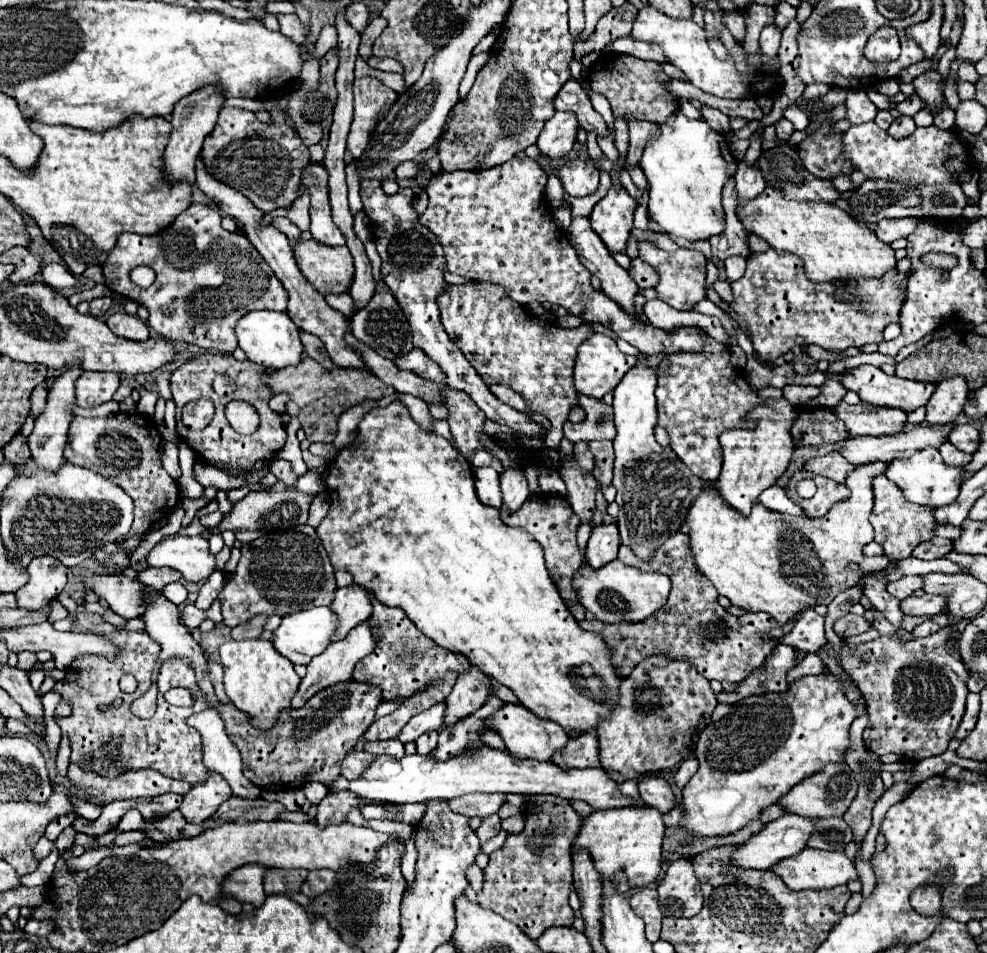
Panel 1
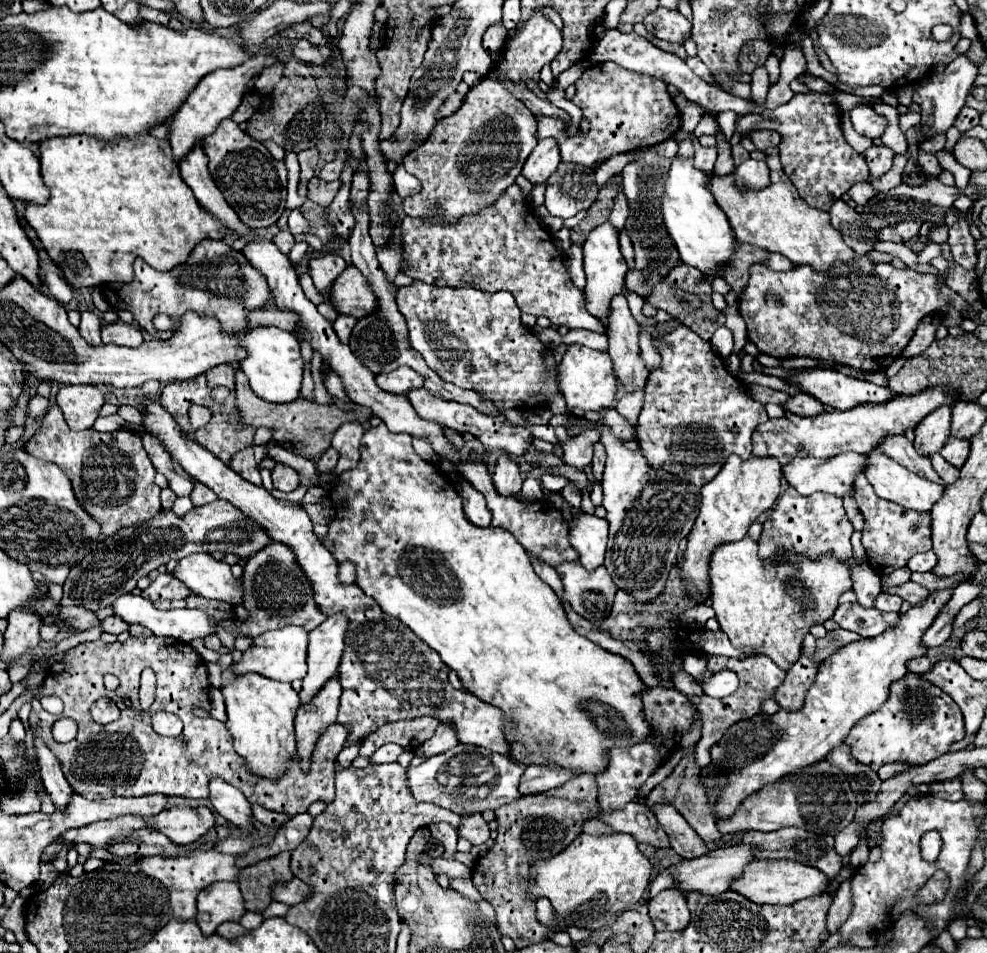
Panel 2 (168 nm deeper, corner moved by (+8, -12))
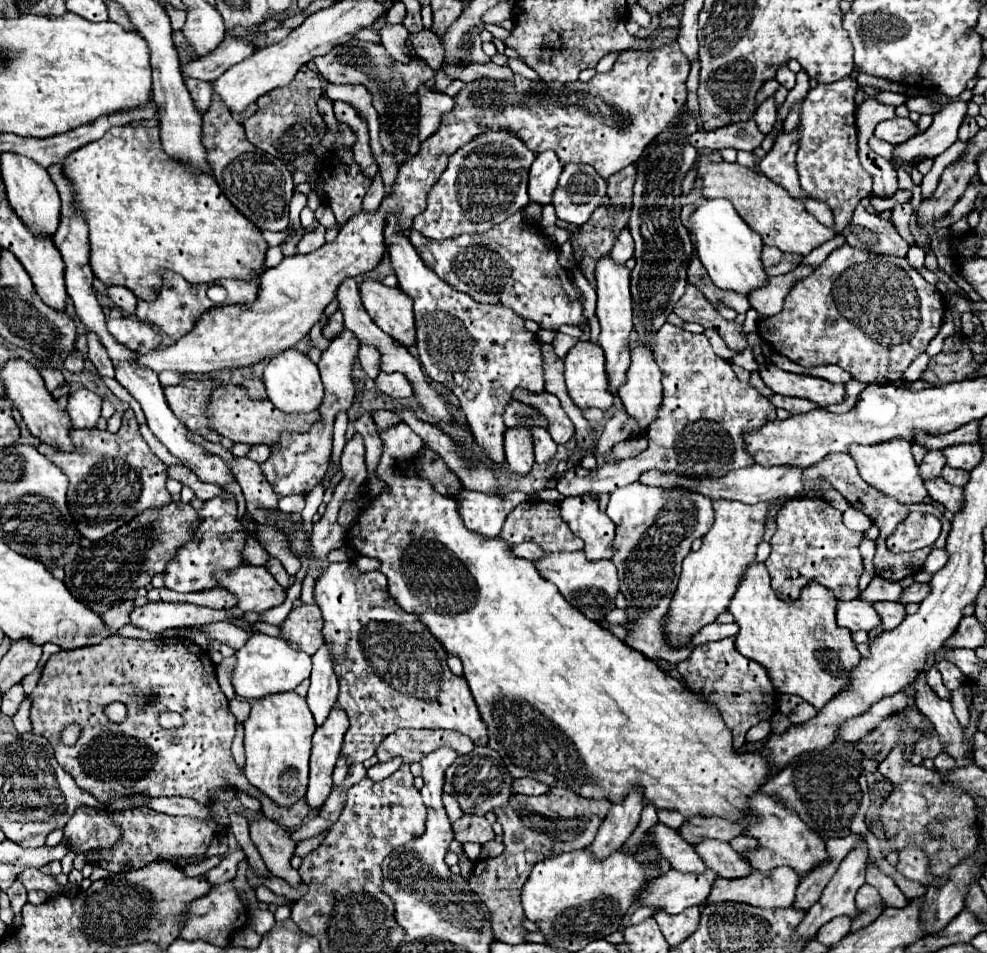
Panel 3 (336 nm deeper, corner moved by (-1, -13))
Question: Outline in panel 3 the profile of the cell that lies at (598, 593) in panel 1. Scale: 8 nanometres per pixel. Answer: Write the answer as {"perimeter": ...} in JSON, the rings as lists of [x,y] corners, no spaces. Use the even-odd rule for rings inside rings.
{"perimeter":[[[584,551],[574,553],[558,553],[558,555],[544,555],[540,561],[536,561],[536,569],[544,579],[554,583],[564,599],[572,603],[576,609],[592,609],[592,621],[602,621],[608,611],[612,611],[614,599],[618,595],[618,577],[616,567],[612,561],[588,561],[584,557]]]}

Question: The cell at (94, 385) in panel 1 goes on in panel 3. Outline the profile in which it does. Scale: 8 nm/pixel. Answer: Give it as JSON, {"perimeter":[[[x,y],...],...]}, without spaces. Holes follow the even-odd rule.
{"perimeter":[[[86,387],[76,389],[68,397],[68,415],[74,427],[78,429],[94,429],[100,419],[102,397]]]}

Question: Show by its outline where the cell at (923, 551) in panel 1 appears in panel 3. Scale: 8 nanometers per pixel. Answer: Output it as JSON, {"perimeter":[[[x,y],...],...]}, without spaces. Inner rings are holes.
{"perimeter":[[[932,549],[932,553],[928,555],[928,559],[926,559],[922,571],[934,575],[936,571],[940,571],[940,569],[946,565],[946,561],[948,561],[948,553],[946,553],[946,549]]]}

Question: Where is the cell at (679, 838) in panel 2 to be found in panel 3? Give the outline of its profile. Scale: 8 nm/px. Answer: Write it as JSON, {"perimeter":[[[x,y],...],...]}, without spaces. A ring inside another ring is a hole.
{"perimeter":[[[702,839],[700,843],[692,845],[698,857],[706,863],[706,867],[718,871],[722,877],[732,877],[738,879],[742,875],[750,873],[750,867],[738,859],[738,853],[732,851],[732,847],[726,841],[714,841],[714,839]]]}

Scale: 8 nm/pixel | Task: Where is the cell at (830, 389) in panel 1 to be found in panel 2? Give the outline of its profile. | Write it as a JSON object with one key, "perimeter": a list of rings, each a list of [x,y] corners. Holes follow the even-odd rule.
{"perimeter":[[[799,392],[785,402],[785,410],[791,414],[797,414],[797,416],[817,416],[823,412],[823,404],[819,400],[815,400],[813,396]]]}

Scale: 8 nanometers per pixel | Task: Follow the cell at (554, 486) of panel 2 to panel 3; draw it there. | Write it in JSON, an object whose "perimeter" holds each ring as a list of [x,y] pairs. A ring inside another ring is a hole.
{"perimeter":[[[664,323],[654,333],[652,345],[654,345],[652,347],[654,359],[662,371],[664,399],[662,399],[662,407],[658,409],[654,423],[650,423],[650,427],[646,431],[646,437],[650,439],[648,449],[642,451],[634,459],[628,459],[622,463],[604,463],[604,465],[596,467],[594,471],[588,471],[584,467],[568,469],[556,485],[556,489],[562,495],[576,497],[576,495],[592,495],[592,493],[594,495],[610,493],[618,487],[628,485],[630,481],[636,481],[640,477],[640,473],[646,469],[678,473],[678,475],[694,477],[694,479],[716,479],[716,477],[724,477],[728,471],[754,465],[754,459],[746,451],[746,445],[744,445],[744,433],[756,431],[756,429],[764,427],[768,421],[774,421],[776,407],[766,397],[762,397],[750,383],[738,381],[738,377],[732,371],[732,365],[712,351],[712,345],[704,333],[694,335],[676,325]]]}

